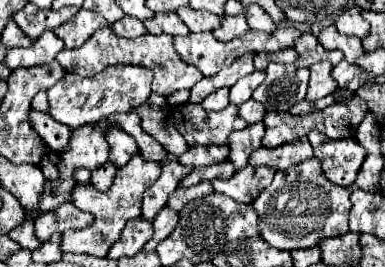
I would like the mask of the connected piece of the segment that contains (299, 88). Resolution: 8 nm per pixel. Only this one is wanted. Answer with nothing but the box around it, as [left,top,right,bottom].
[253,63,309,111]

